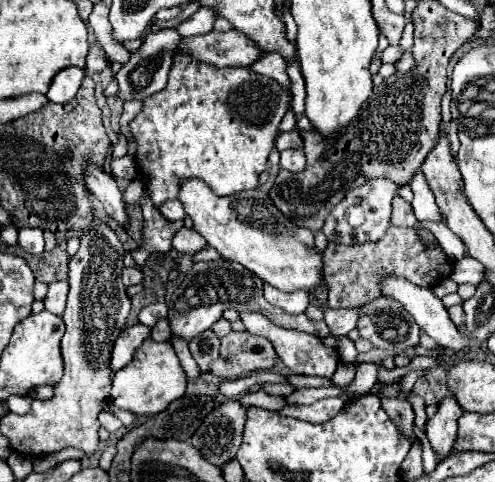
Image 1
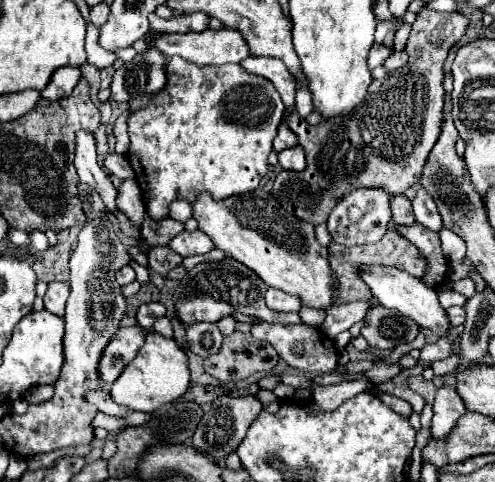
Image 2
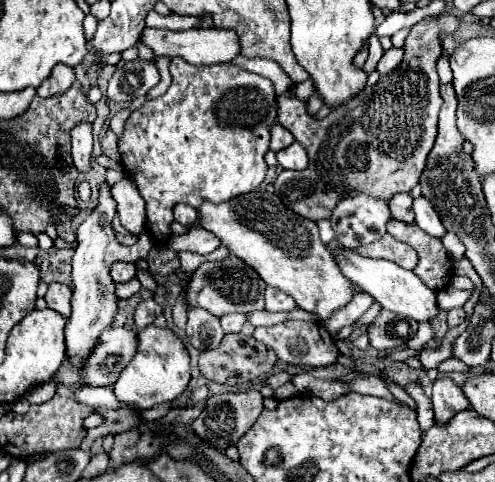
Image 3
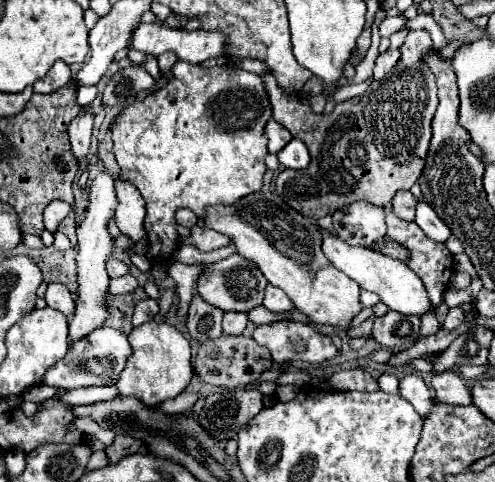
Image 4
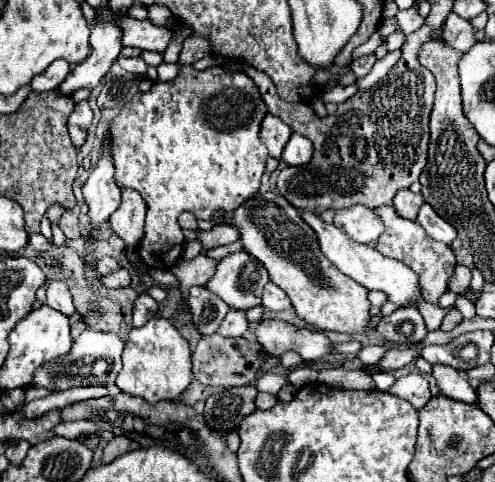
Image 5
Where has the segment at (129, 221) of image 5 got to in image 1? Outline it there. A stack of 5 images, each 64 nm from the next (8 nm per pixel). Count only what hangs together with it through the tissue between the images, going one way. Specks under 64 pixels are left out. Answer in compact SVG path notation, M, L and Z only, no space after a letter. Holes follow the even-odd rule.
M132 182L126 192L124 192L124 202L130 206L130 204L138 204L140 202L140 194L142 194L142 184L140 182Z

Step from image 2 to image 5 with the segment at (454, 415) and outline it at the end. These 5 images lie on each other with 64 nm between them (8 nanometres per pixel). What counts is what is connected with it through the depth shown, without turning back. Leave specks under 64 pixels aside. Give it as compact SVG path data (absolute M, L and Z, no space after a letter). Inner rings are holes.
M434 366L432 376L436 378L436 384L440 388L440 394L458 402L476 402L476 392L470 386L470 382L454 368L448 366Z

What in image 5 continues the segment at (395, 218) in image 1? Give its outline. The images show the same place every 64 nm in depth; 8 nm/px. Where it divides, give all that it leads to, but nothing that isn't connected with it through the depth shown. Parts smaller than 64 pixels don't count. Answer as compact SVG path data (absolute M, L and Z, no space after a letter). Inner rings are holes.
M400 190L394 198L394 208L400 216L408 220L416 220L416 212L424 204L424 198L420 194L412 194L410 190Z

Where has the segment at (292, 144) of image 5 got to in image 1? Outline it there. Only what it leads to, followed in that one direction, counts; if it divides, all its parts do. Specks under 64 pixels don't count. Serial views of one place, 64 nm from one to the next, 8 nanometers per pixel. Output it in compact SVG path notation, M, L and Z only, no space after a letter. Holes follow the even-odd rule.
M284 150L280 158L280 166L288 172L300 172L306 166L306 158L302 150Z

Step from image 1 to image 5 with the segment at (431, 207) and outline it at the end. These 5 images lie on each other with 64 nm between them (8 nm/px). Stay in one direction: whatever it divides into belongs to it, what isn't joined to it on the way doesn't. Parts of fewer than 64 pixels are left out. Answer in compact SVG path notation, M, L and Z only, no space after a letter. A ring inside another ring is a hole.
M424 204L424 206L420 208L416 222L426 230L428 236L432 236L432 238L438 240L438 242L450 244L450 242L456 238L456 230L454 230L450 224L446 224L446 222L434 212L434 208L430 208L430 204Z

